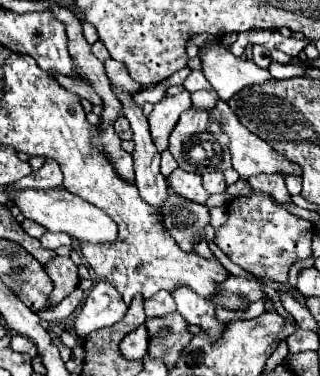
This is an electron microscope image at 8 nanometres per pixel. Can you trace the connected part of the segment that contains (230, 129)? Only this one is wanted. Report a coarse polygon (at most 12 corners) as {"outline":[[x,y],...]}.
{"outline":[[225,101],[209,111],[229,135],[233,169],[241,175],[227,187],[247,195],[247,179],[259,173],[301,169],[253,135]]}

